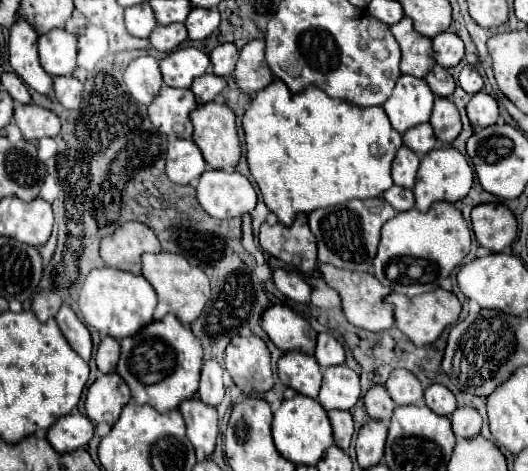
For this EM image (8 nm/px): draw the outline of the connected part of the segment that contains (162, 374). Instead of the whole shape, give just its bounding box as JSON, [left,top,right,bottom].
[116,315,202,413]

